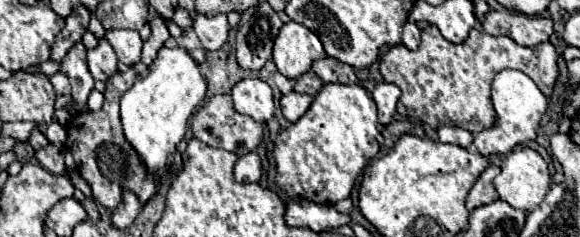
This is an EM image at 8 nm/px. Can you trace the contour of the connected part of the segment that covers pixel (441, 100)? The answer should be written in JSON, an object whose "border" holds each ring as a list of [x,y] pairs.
{"border":[[[428,24],[422,30],[416,50],[408,50],[404,44],[398,44],[380,58],[380,74],[384,80],[402,90],[398,100],[398,114],[402,118],[420,120],[434,130],[444,124],[452,124],[470,130],[472,134],[478,134],[498,122],[498,114],[494,114],[490,98],[490,84],[494,76],[506,68],[522,70],[546,96],[550,96],[558,78],[558,54],[550,42],[528,48],[516,44],[512,38],[490,36],[476,28],[470,30],[462,44],[452,44],[436,26]]]}

